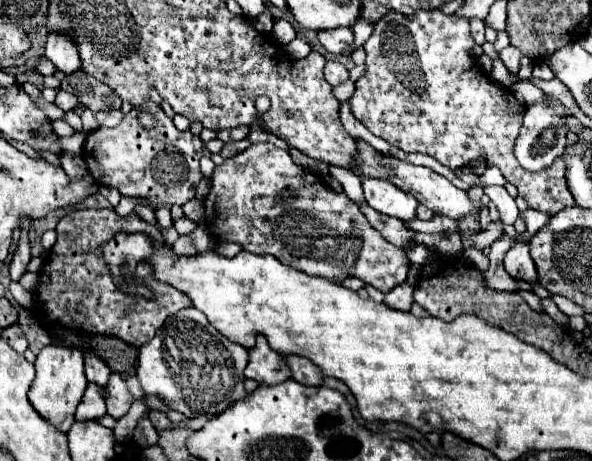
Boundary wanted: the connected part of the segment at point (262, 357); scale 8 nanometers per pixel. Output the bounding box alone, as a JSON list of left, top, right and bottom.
[245,334,291,384]

